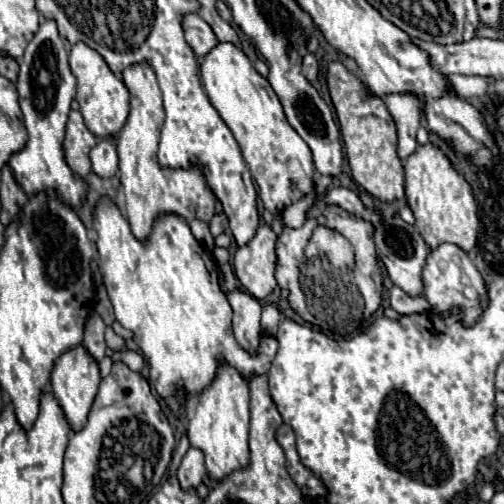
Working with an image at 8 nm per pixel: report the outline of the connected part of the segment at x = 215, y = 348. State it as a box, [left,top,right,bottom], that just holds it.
[93,196,277,398]

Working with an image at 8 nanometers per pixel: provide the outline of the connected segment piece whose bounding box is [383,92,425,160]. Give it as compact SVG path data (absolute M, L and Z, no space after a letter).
M399 92L399 94L385 94L383 102L397 124L399 158L407 160L413 148L417 148L415 132L423 124L425 98L413 92Z

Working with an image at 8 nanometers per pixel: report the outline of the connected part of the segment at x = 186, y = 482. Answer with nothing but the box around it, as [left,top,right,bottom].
[177,446,207,488]

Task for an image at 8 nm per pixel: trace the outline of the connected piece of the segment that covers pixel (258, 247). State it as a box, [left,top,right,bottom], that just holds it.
[233,224,277,298]

